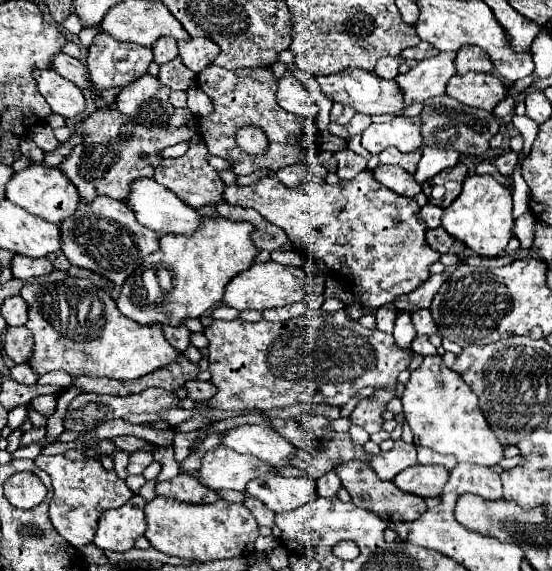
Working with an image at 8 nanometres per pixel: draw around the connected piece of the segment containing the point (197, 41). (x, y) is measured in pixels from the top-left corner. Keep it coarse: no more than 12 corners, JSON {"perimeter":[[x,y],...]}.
{"perimeter":[[205,37],[177,41],[183,65],[195,73],[211,65],[219,47]]}

